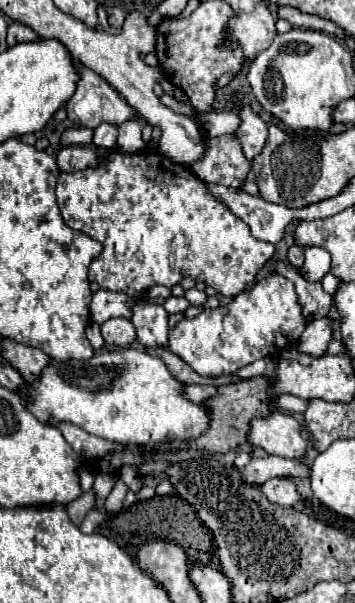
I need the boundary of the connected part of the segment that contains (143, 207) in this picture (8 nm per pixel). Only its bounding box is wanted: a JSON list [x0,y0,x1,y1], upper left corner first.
[56,149,274,297]

